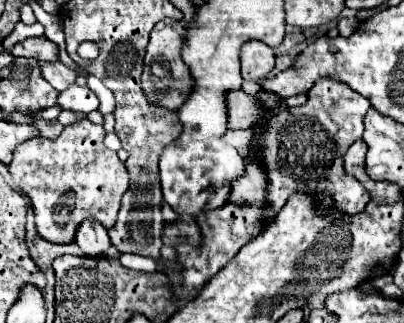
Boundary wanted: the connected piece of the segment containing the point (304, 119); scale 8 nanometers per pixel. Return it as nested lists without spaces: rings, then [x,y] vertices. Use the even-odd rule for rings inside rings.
[[[320,81],[320,85],[312,87],[312,93],[308,93],[308,101],[304,105],[280,109],[280,113],[276,113],[260,129],[228,131],[224,135],[224,139],[236,147],[242,157],[258,157],[266,169],[268,193],[266,213],[262,217],[264,225],[274,221],[294,191],[328,195],[332,199],[332,207],[344,215],[364,211],[370,201],[370,193],[354,175],[344,171],[344,153],[354,141],[362,139],[364,115],[368,109],[370,101],[348,89],[348,85],[340,85],[338,81]]]

